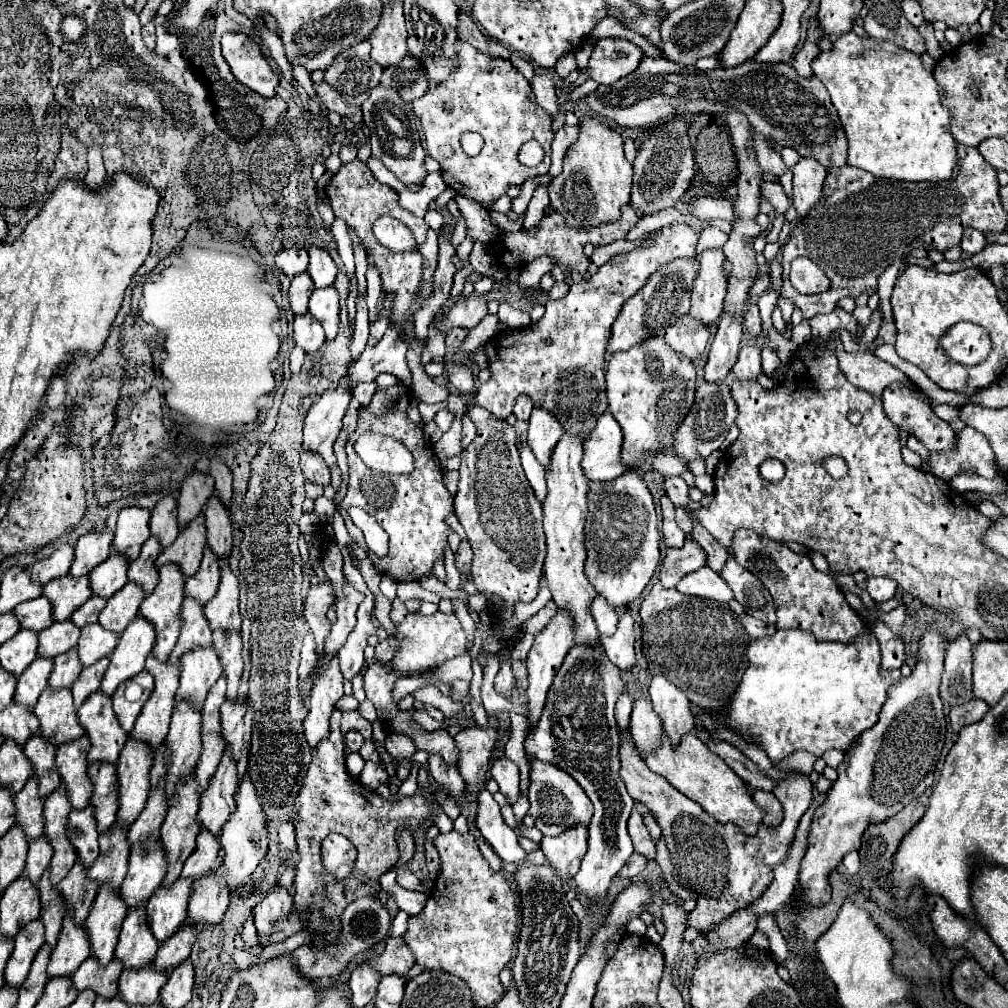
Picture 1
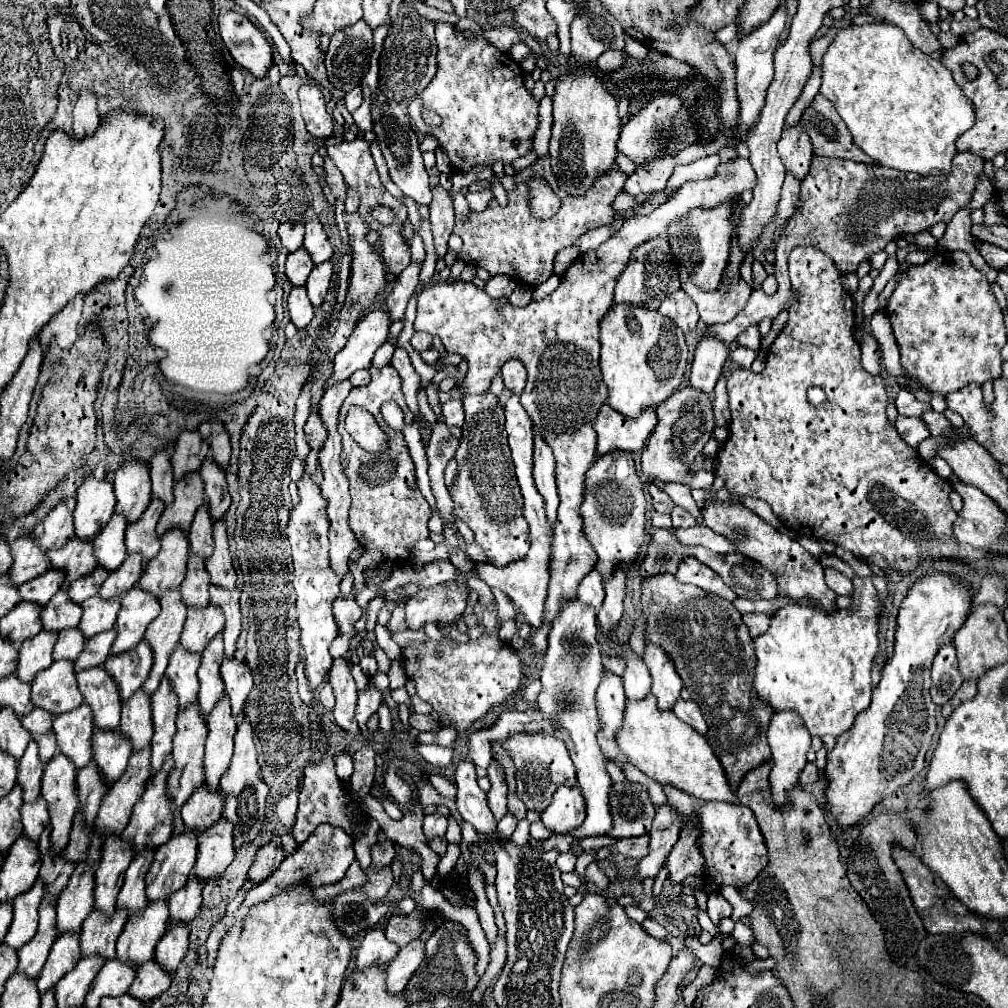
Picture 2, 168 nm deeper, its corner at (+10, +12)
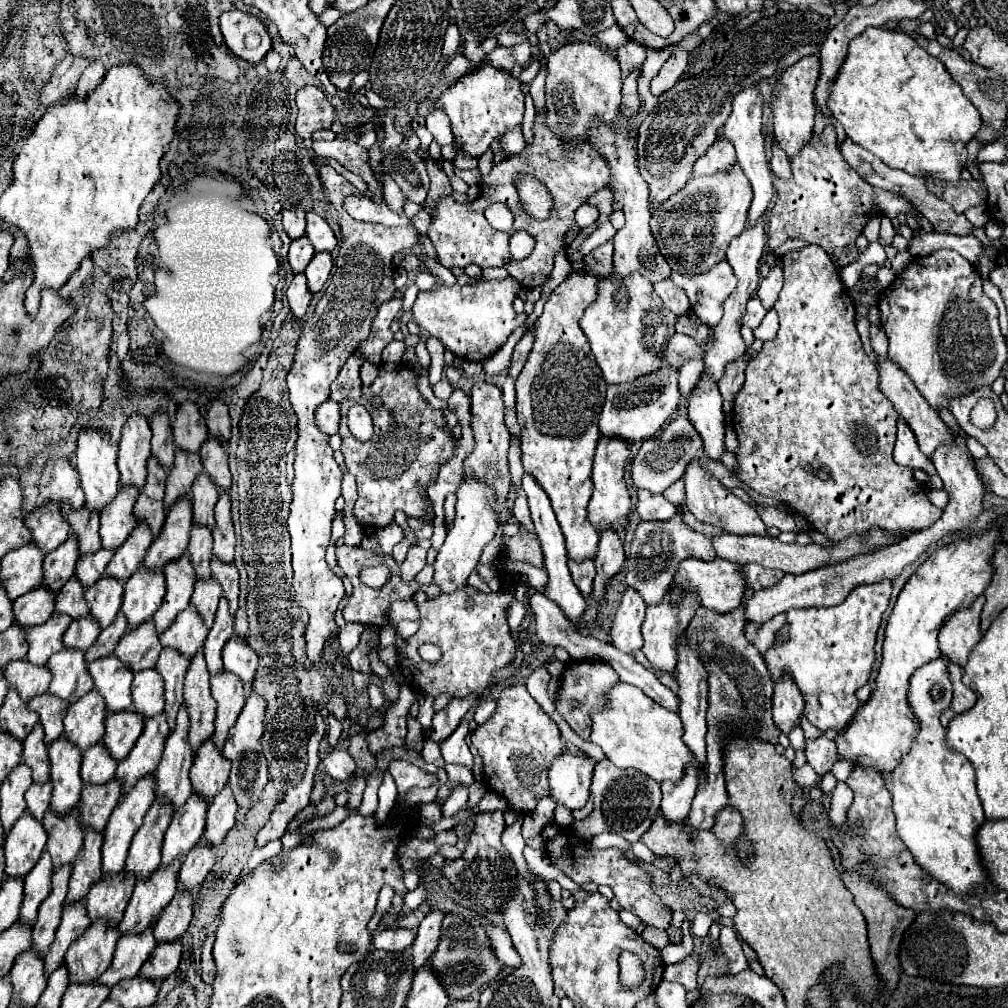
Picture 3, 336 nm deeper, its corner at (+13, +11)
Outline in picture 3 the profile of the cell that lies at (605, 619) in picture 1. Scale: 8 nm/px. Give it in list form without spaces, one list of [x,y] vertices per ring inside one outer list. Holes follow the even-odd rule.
[[[588,560],[588,562],[582,562],[582,564],[576,564],[576,562],[568,562],[570,566],[570,572],[572,572],[572,580],[574,584],[578,586],[580,594],[582,596],[590,596],[592,594],[592,582],[594,582],[594,562]]]

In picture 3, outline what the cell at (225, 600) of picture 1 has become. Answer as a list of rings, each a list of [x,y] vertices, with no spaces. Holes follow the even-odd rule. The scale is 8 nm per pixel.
[[[220,492],[218,502],[214,506],[216,512],[216,528],[212,530],[214,536],[214,548],[212,556],[220,562],[232,564],[234,560],[234,526],[232,526],[232,516],[230,516],[230,496],[228,492]]]

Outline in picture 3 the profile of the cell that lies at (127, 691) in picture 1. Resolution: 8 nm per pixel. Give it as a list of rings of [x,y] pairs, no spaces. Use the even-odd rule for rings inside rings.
[[[144,622],[140,628],[126,632],[112,654],[136,674],[144,668],[154,668],[160,650],[156,628],[150,622]]]

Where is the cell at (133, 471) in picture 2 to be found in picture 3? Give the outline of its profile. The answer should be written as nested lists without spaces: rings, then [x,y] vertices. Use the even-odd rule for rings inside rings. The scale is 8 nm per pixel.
[[[132,414],[122,428],[122,440],[118,450],[118,470],[120,486],[134,486],[136,490],[144,488],[148,476],[148,458],[150,454],[150,426],[146,418]]]

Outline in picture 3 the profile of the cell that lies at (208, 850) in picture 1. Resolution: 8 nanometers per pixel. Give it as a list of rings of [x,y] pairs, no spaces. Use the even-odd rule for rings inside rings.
[[[206,740],[190,768],[192,794],[202,796],[204,800],[210,802],[226,786],[228,774],[230,774],[228,760],[224,760],[222,752],[216,752],[216,746],[210,740]]]

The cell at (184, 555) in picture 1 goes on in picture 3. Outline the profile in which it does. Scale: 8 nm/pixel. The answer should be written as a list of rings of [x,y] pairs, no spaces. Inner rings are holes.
[[[176,450],[174,466],[172,466],[172,470],[168,472],[168,478],[166,478],[164,506],[170,508],[172,504],[176,504],[176,500],[186,498],[190,494],[192,482],[200,476],[202,470],[204,468],[200,464],[200,456],[198,454]]]

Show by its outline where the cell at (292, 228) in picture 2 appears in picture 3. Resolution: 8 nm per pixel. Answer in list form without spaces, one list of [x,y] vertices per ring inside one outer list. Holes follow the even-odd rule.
[[[294,208],[294,210],[284,210],[282,212],[282,224],[284,224],[284,230],[290,236],[290,240],[296,240],[296,238],[304,236],[304,228],[306,228],[304,214],[306,212],[302,208]]]

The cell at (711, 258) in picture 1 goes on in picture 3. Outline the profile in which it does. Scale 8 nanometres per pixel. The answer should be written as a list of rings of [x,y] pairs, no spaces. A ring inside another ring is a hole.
[[[734,164],[732,172],[690,180],[680,192],[662,202],[654,210],[650,226],[660,252],[670,262],[670,268],[692,276],[708,272],[714,264],[722,262],[726,258],[730,240],[746,228],[750,200],[752,188],[746,176],[740,172],[740,166]]]

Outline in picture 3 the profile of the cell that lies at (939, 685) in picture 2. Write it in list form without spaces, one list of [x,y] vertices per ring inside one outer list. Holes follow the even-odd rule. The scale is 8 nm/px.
[[[938,656],[936,660],[930,660],[928,664],[920,666],[914,676],[910,678],[910,690],[908,690],[908,702],[920,720],[920,734],[916,736],[916,742],[912,744],[912,750],[908,756],[904,756],[902,764],[898,764],[892,772],[892,784],[890,792],[894,798],[894,814],[896,814],[896,828],[898,836],[906,844],[906,848],[912,852],[916,862],[938,882],[946,884],[956,894],[972,894],[978,884],[988,882],[988,872],[982,866],[982,858],[976,844],[976,832],[980,830],[980,824],[984,824],[984,810],[980,804],[980,798],[976,794],[976,774],[972,764],[966,756],[956,754],[948,750],[944,740],[944,726],[940,724],[942,710],[948,708],[952,700],[952,682],[946,668],[946,658]]]

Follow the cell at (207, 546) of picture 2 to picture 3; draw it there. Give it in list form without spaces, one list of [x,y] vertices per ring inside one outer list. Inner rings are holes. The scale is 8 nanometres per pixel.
[[[202,472],[196,478],[196,484],[192,484],[192,514],[194,524],[214,528],[214,504],[218,500],[218,488],[212,486],[212,480],[208,480],[208,474]]]

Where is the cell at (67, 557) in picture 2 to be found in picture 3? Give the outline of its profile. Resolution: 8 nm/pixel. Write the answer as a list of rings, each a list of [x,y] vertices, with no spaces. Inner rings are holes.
[[[80,508],[80,512],[66,510],[62,514],[64,514],[64,518],[68,520],[70,528],[74,530],[74,534],[78,538],[78,552],[80,552],[80,556],[98,552],[100,550],[98,516],[88,516],[88,512],[84,512],[84,508]]]

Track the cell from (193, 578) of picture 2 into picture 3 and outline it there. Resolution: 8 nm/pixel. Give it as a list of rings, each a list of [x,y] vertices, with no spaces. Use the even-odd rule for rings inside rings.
[[[194,524],[188,544],[188,560],[198,580],[210,580],[210,558],[212,558],[212,532],[208,528],[200,528]]]

